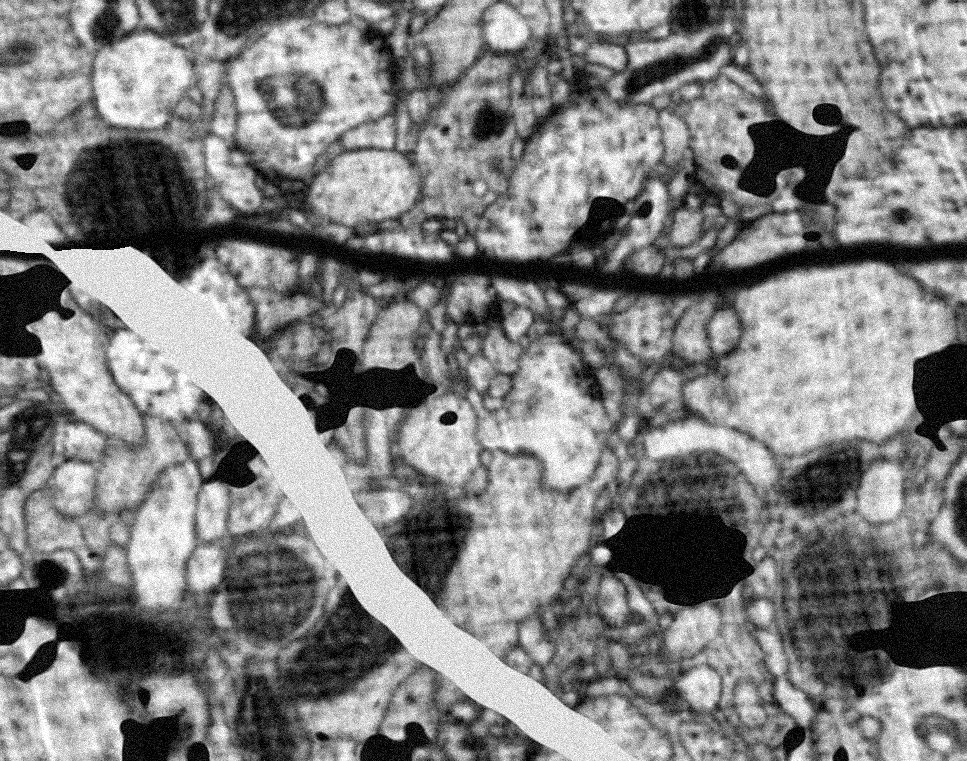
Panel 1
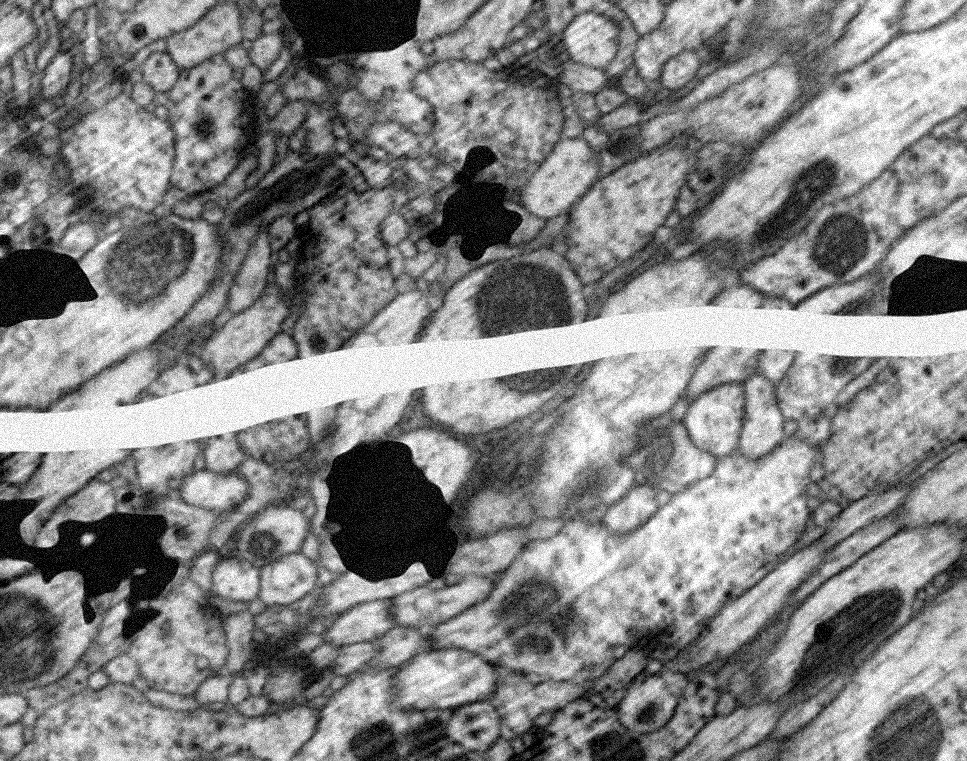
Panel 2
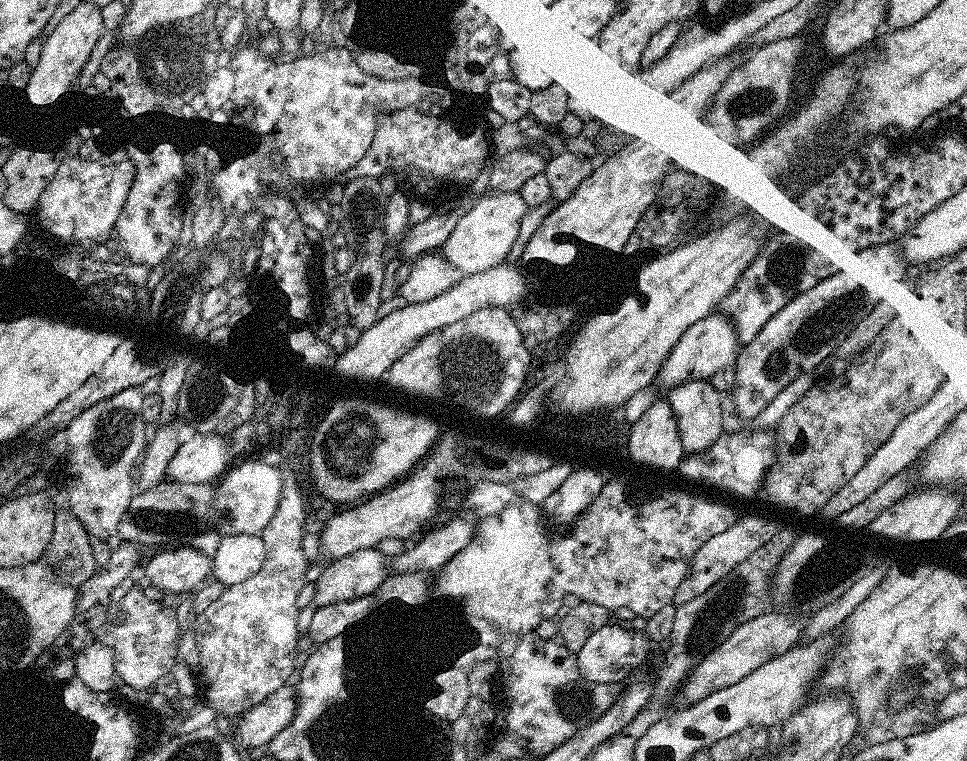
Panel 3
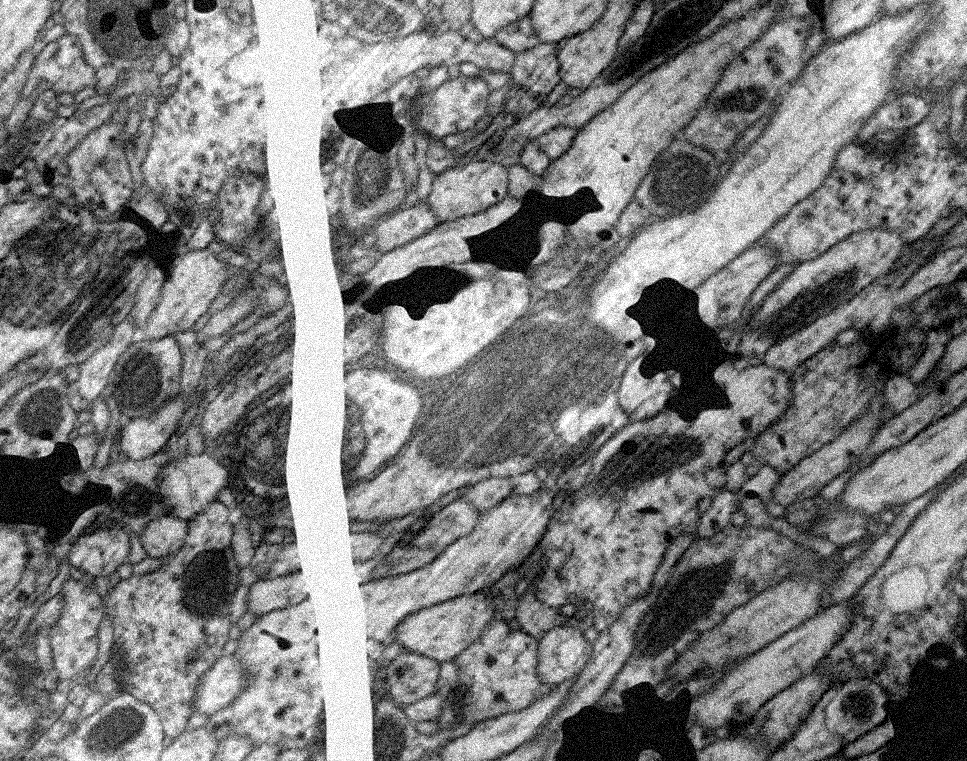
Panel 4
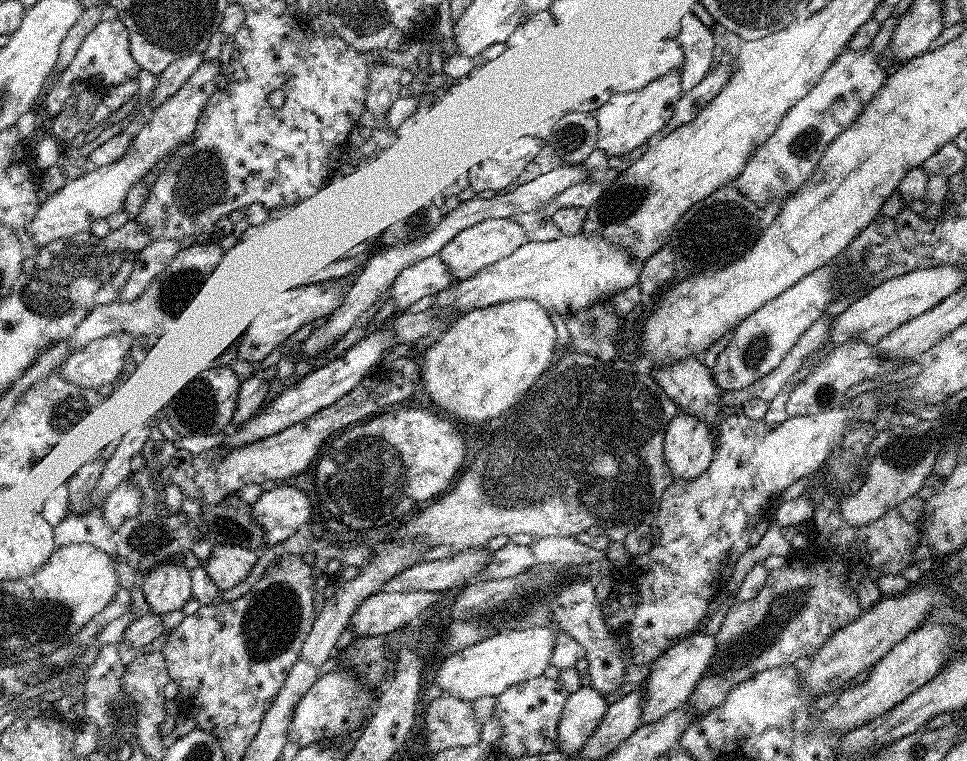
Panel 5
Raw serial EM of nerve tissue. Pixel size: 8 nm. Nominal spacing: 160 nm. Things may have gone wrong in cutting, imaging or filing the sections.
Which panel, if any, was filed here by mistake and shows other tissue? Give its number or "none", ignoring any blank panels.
1

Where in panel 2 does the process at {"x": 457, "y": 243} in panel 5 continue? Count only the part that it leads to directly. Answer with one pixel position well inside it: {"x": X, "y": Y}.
{"x": 571, "y": 172}

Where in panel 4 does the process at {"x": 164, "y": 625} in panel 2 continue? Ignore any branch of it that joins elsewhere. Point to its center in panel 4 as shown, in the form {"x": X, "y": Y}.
{"x": 74, "y": 639}

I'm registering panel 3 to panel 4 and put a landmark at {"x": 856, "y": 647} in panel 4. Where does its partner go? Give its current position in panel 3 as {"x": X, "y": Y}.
{"x": 913, "y": 622}

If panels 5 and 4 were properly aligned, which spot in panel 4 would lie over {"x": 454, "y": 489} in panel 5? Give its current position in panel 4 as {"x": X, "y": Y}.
{"x": 423, "y": 438}

